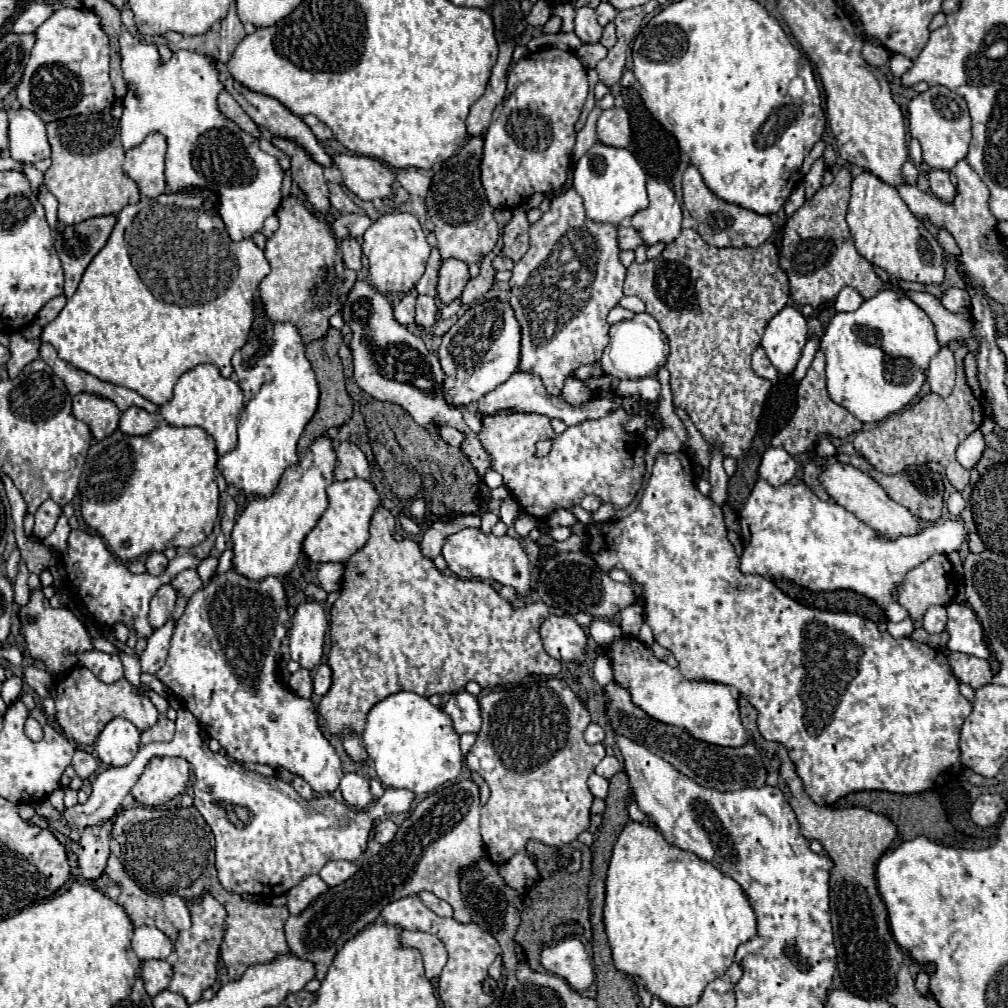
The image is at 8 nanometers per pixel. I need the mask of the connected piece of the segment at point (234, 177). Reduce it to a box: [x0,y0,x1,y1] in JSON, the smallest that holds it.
[120,30,282,242]

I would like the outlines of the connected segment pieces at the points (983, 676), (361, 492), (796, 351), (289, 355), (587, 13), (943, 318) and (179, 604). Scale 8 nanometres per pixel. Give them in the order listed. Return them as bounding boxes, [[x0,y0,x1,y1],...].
[[948,654,992,690],[302,480,380,562],[762,306,808,374],[218,322,318,496],[576,8,602,44],[908,292,980,356],[172,568,202,620]]

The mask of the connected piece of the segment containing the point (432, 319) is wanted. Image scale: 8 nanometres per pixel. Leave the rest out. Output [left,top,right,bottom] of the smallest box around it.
[416,294,438,328]

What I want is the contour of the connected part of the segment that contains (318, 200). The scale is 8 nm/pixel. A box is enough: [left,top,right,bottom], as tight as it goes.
[272,136,330,212]

